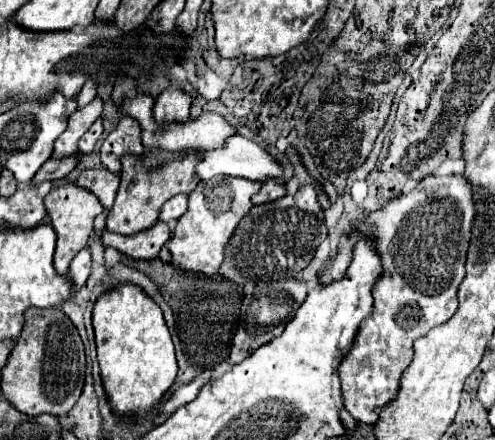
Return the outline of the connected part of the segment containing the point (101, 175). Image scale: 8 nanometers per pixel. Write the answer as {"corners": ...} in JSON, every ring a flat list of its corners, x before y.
{"corners":[[90,168,78,176,76,184,84,190,90,190,104,208,110,208,120,186,120,174,112,174,106,168]]}

